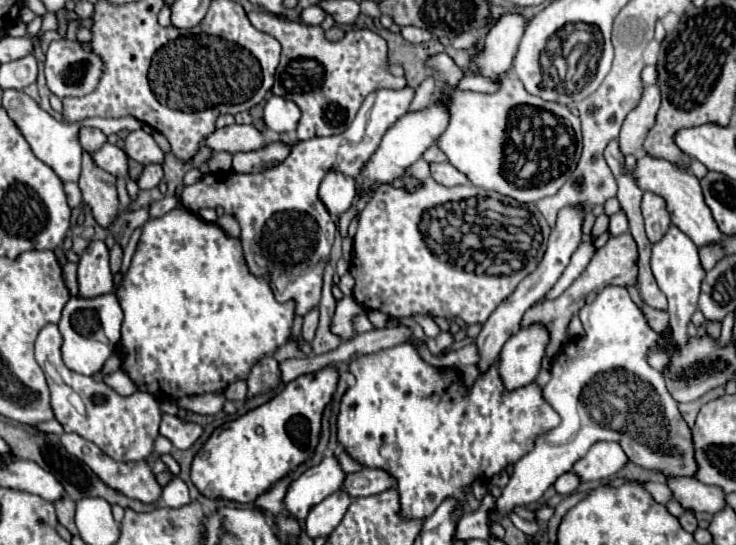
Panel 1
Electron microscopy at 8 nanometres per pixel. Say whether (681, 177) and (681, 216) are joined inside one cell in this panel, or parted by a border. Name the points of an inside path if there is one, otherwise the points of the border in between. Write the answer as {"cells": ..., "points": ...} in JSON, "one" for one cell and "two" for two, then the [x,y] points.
{"cells":"one","points":[[677,197]]}

